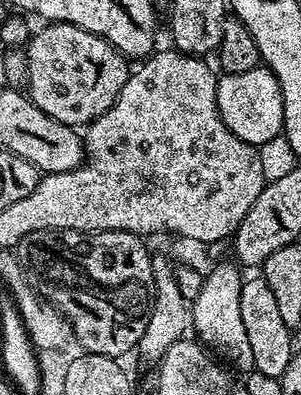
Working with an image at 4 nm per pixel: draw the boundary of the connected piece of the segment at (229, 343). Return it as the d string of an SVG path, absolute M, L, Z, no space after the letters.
M219 263L204 276L205 282L201 293L191 303L192 328L197 331L198 340L211 350L220 360L230 366L235 365L243 373L254 370L253 351L250 347L249 335L246 334L245 323L241 318L241 287L244 278L242 270L234 263Z

